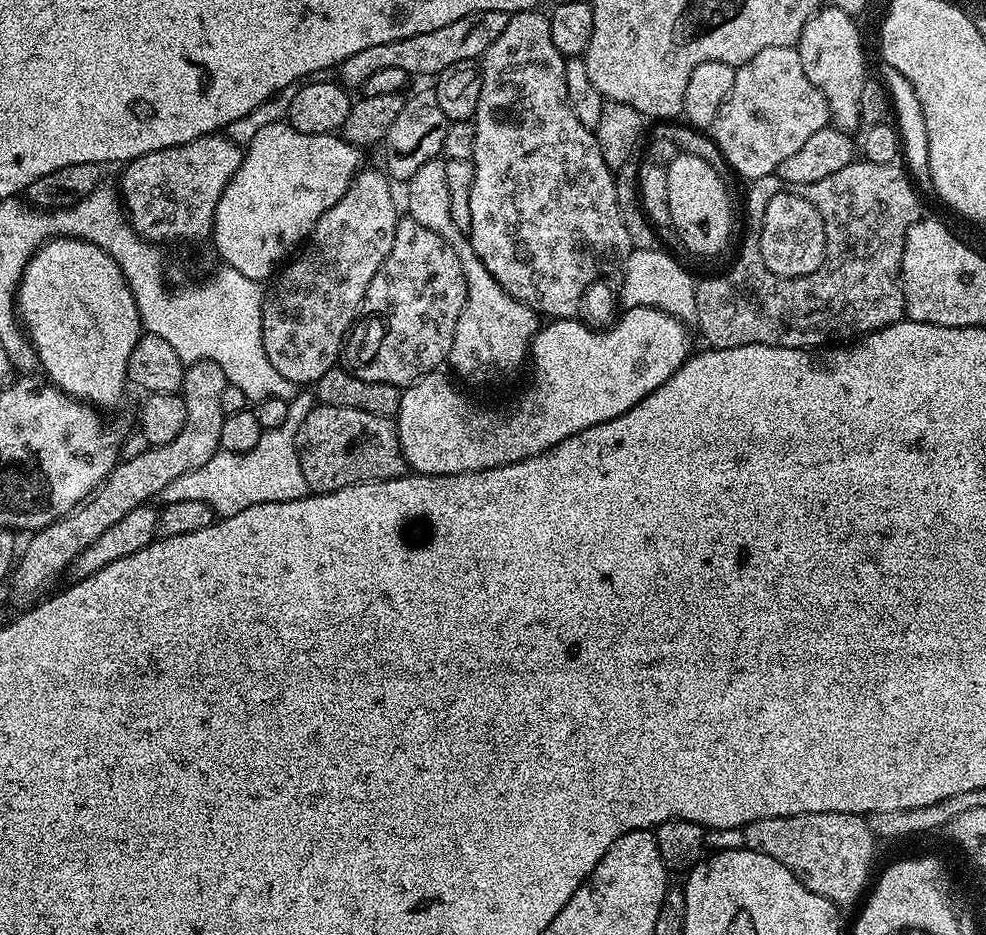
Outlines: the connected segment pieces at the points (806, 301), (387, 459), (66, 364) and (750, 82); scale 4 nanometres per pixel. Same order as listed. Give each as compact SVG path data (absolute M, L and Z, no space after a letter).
M860 158L850 166L842 166L838 174L822 178L822 182L795 185L794 191L817 208L827 228L824 261L818 270L804 277L779 277L760 260L759 231L746 233L736 265L725 276L712 276L709 280L701 279L697 283L694 324L700 327L705 345L733 348L765 344L775 348L819 350L837 342L867 336L869 332L877 332L880 328L905 319L904 291L900 285L902 250L906 242L906 230L922 219L921 197L912 177L899 163L875 164Z
M317 403L310 414L306 414L306 422L298 426L296 449L298 462L302 466L302 478L306 478L309 489L316 494L337 492L355 484L371 484L374 480L397 480L406 472L395 423L386 416L366 414L366 410L350 410L346 406Z
M57 236L49 239L48 243L44 244L32 255L30 262L24 267L24 273L20 279L20 289L16 292L16 307L19 323L22 325L28 339L32 341L32 348L36 352L36 357L40 360L43 375L51 383L60 388L67 396L72 396L75 400L83 400L85 404L91 404L100 410L114 407L123 398L124 387L129 387L130 384L128 378L130 354L134 354L134 346L141 338L142 325L138 314L138 306L134 302L134 294L130 290L118 262L114 262L114 258L110 258L110 254L106 254L98 246L94 246L90 242L76 240L72 236Z
M770 46L762 50L762 54L754 54L750 62L736 68L734 86L720 108L718 118L710 129L710 135L722 150L733 173L737 177L745 176L745 181L751 182L763 176L773 175L776 167L785 158L790 158L790 154L794 154L813 134L818 134L818 130L829 127L829 124L826 98L817 90L814 82L806 78L799 51L795 47Z

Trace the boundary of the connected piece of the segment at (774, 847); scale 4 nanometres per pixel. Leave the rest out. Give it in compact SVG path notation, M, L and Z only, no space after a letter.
M803 812L797 816L762 818L750 822L742 830L742 836L743 847L766 854L774 858L774 862L782 862L782 866L786 866L786 870L790 870L790 874L794 874L798 882L802 882L802 886L826 898L831 904L843 906L854 903L856 899L859 901L869 887L868 875L872 872L872 855L875 854L878 844L865 817L849 812Z

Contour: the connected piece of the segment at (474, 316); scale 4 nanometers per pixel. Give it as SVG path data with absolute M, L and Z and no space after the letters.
M437 158L423 163L406 181L406 188L407 215L421 226L437 232L452 247L454 254L458 254L466 282L466 303L462 306L462 314L458 314L458 326L448 351L447 367L452 367L465 380L465 385L484 384L487 380L496 380L499 376L518 371L523 364L525 367L532 340L542 327L541 317L530 306L518 302L518 298L511 296L496 281L494 274L482 266L478 254L474 254L474 246L466 233L454 226L454 218L450 218L450 189L446 183L444 160Z

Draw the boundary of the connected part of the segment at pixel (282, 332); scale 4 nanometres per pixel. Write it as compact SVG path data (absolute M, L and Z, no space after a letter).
M365 167L356 173L355 178L352 179L352 185L346 190L346 194L342 194L342 198L338 198L338 202L334 206L330 206L330 210L326 210L326 214L322 214L322 218L318 218L310 239L299 249L298 255L292 258L297 258L297 260L289 259L271 277L270 283L264 288L262 346L266 346L266 358L270 358L270 364L274 366L274 370L278 370L278 374L282 374L284 380L289 380L289 382L297 386L315 385L316 380L322 378L322 374L326 374L326 370L337 367L338 361L342 356L342 349L346 343L346 337L351 332L353 324L356 323L361 315L364 299L366 298L366 290L370 286L370 282L374 282L374 274L380 272L380 268L384 265L384 259L388 257L390 250L394 246L398 213L396 213L396 200L392 197L393 181L383 171L380 171L380 173L375 172L372 168L367 168Z

